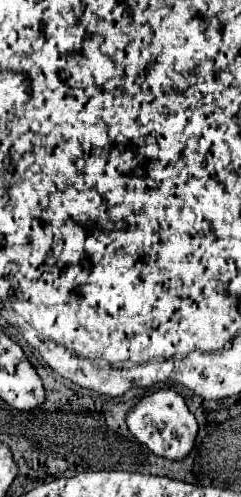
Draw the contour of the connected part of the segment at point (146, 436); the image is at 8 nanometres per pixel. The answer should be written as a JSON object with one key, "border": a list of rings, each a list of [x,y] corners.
{"border":[[[158,390],[146,398],[142,398],[126,416],[126,424],[130,432],[148,446],[154,454],[170,460],[184,458],[194,448],[194,438],[198,432],[196,418],[188,410],[186,402],[174,390]]]}

